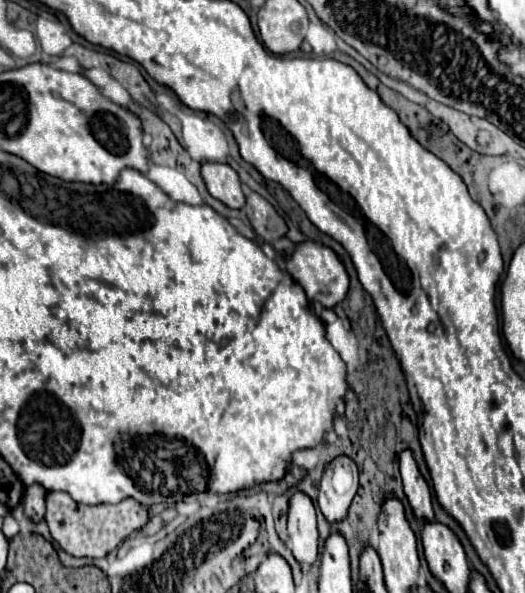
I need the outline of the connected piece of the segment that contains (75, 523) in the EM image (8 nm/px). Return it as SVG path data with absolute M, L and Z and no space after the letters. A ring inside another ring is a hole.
M49 491L45 521L53 541L73 557L105 557L117 549L133 531L141 531L149 523L149 511L135 499L123 499L117 505L79 505L69 493Z

